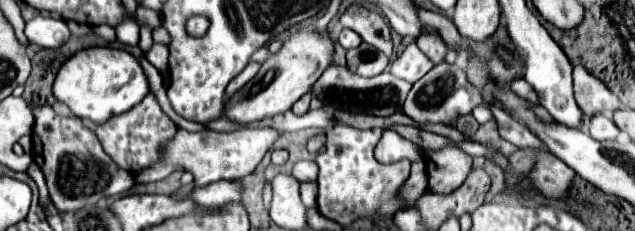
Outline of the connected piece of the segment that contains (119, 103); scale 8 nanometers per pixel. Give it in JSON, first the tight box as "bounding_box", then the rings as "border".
{"bounding_box":[53,48,149,124],"border":[[[87,48],[73,54],[61,68],[53,84],[53,94],[67,104],[77,118],[103,124],[109,118],[129,112],[149,94],[147,76],[135,56],[115,48]]]}

